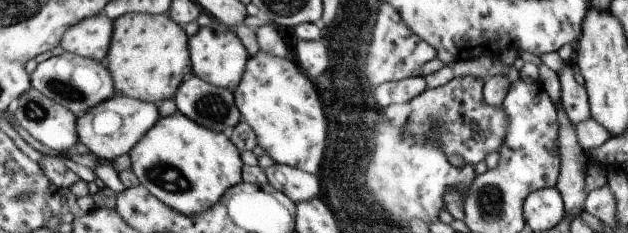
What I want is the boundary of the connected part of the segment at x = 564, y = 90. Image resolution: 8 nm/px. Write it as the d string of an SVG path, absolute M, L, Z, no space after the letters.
M569 65L558 75L564 108L574 124L586 122L592 117L590 98L585 85L578 84L574 70Z

